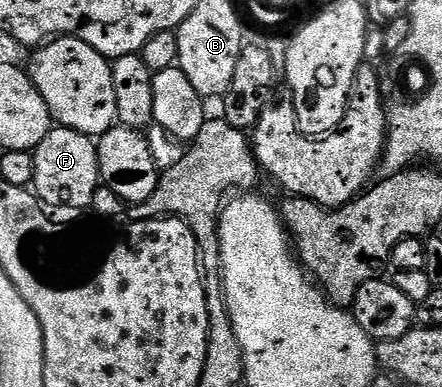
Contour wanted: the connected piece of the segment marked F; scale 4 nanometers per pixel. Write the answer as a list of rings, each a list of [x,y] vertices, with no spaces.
[[[60,125],[54,126],[33,151],[33,160],[35,177],[32,190],[45,207],[70,207],[80,212],[92,208],[93,198],[101,183],[99,153],[94,136]]]

